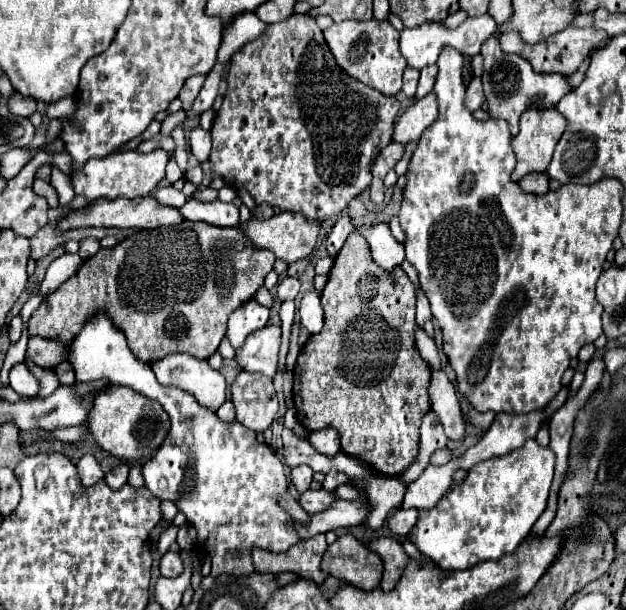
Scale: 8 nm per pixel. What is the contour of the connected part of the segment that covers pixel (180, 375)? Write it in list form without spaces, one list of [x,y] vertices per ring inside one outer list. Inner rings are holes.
[[[182,352],[168,354],[150,366],[160,384],[176,386],[192,394],[202,406],[214,412],[226,400],[226,380],[206,360],[196,360],[190,354]]]

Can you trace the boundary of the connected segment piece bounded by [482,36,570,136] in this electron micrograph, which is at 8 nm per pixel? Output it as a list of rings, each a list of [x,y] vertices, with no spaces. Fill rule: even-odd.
[[[490,36],[482,46],[484,56],[484,94],[488,102],[488,112],[492,118],[504,118],[510,122],[512,136],[518,134],[518,122],[522,112],[530,106],[556,106],[564,94],[570,92],[570,86],[562,74],[536,74],[532,70],[532,64],[516,54],[506,54],[500,48],[500,42],[496,36]]]

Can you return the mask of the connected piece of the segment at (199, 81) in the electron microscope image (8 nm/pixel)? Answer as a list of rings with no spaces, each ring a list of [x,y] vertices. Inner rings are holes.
[[[192,76],[192,78],[188,78],[188,82],[182,86],[178,98],[182,100],[182,108],[184,108],[184,110],[190,110],[190,108],[192,108],[192,102],[196,100],[202,84],[204,84],[204,76]]]

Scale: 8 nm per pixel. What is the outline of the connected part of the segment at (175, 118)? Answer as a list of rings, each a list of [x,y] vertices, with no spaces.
[[[183,109],[168,115],[161,125],[161,133],[163,135],[170,135],[175,127],[183,125],[186,120],[186,113]]]

